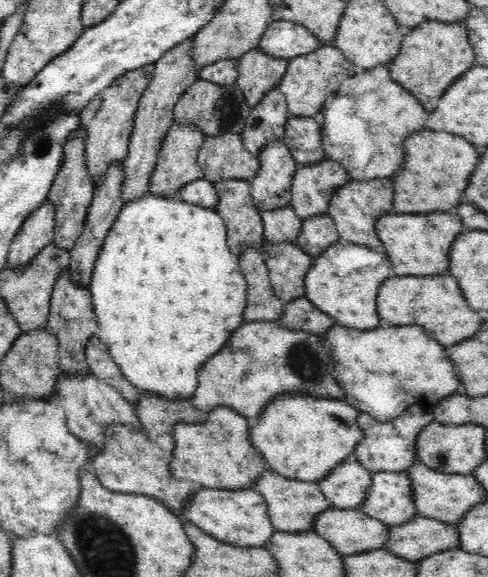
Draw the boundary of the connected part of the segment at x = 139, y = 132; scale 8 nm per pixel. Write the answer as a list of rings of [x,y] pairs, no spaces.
[[[191,36],[185,42],[177,44],[175,48],[167,50],[167,53],[163,54],[154,64],[154,74],[150,78],[149,86],[147,86],[134,116],[134,128],[130,136],[128,155],[124,160],[125,180],[123,180],[123,194],[121,194],[123,203],[151,193],[150,178],[153,176],[155,166],[157,166],[163,137],[169,130],[171,123],[175,121],[175,104],[183,96],[183,92],[187,92],[190,84],[200,78],[198,68],[192,58],[193,40],[194,36]]]

